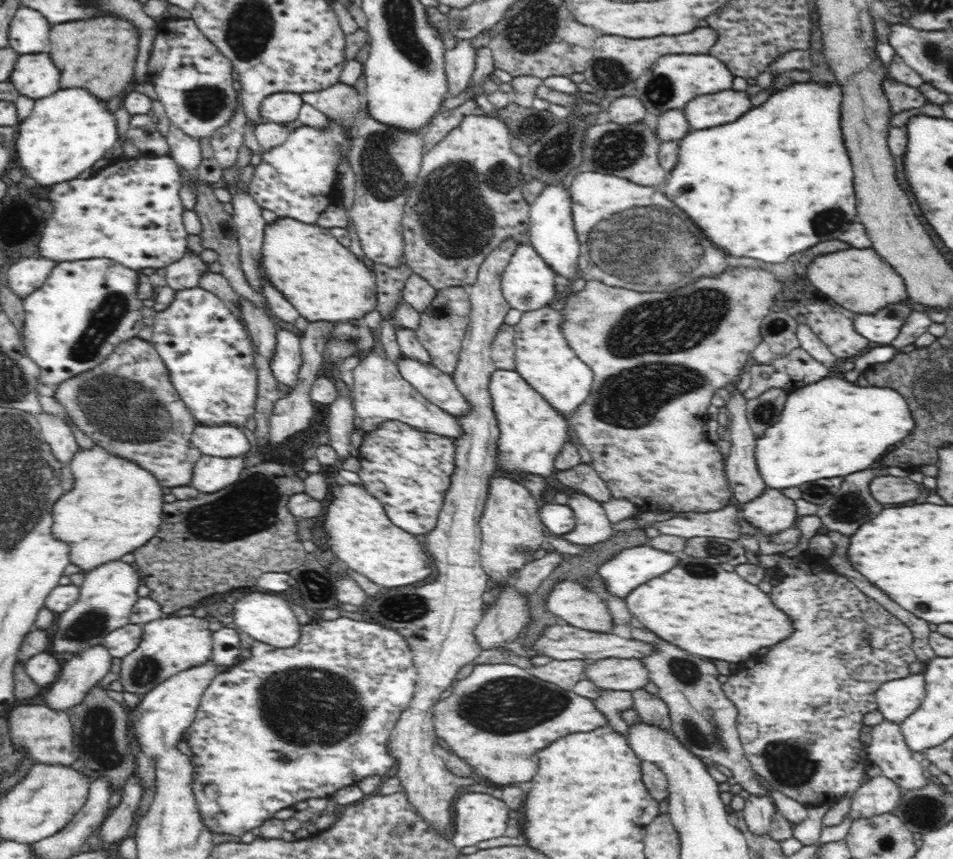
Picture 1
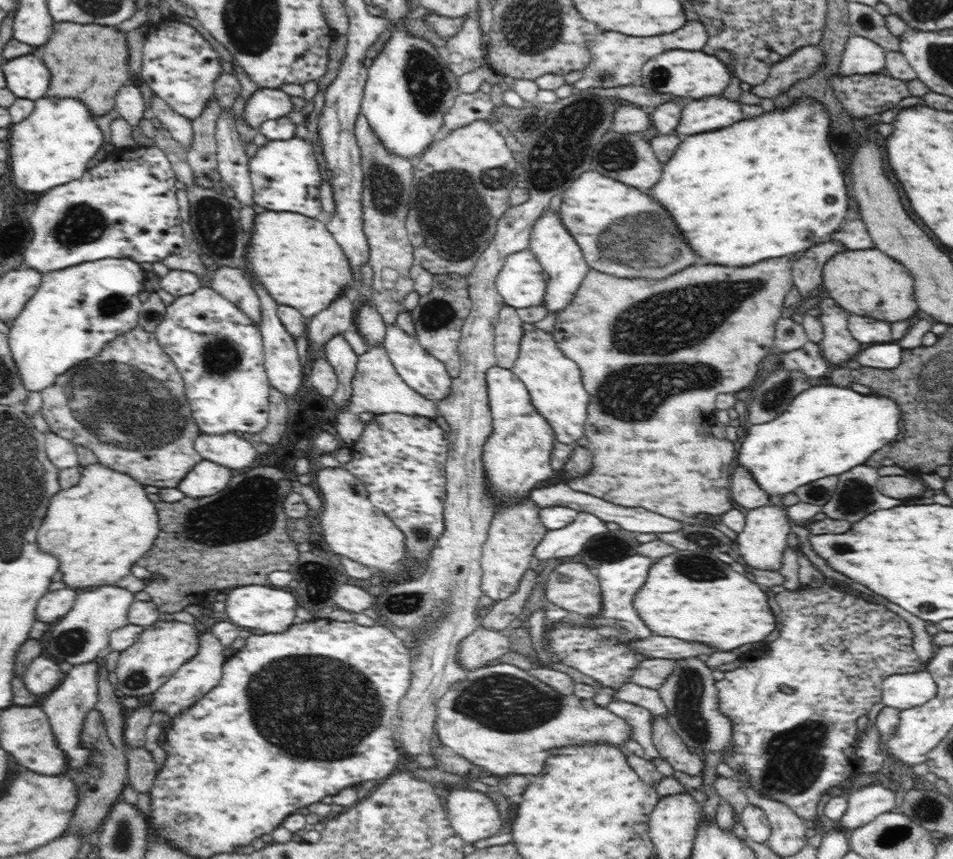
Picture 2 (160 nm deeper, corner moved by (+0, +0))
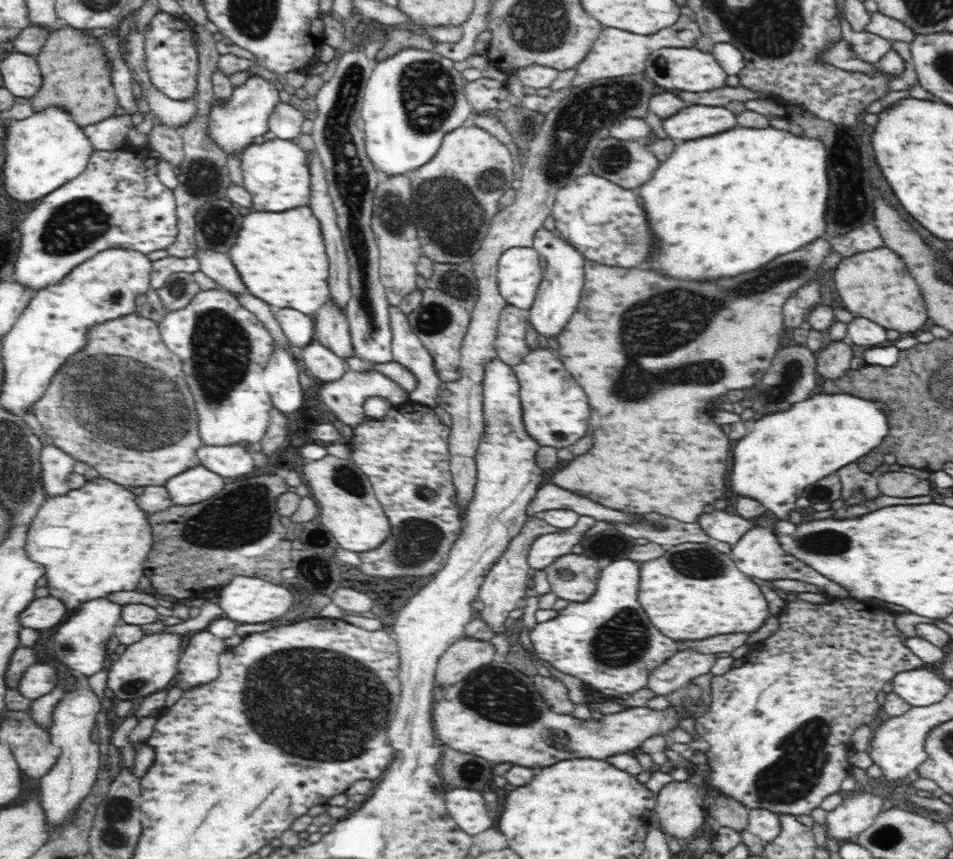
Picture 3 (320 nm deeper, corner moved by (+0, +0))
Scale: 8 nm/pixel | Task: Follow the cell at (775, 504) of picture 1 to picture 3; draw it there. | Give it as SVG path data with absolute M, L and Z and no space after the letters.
M767 514L754 519L750 530L748 530L736 544L731 545L731 552L729 555L735 566L738 567L738 570L746 574L746 576L761 578L764 581L790 579L809 582L817 587L819 586L819 588L823 588L825 594L828 594L831 598L848 598L848 592L846 592L842 586L834 584L832 580L826 578L826 575L816 572L813 568L796 560L794 556L790 556L783 550L773 531L775 520L776 517L772 514Z

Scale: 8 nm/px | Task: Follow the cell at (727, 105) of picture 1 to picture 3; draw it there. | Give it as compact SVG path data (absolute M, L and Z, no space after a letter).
M688 105L662 120L672 140L696 140L737 126L737 116L724 106Z

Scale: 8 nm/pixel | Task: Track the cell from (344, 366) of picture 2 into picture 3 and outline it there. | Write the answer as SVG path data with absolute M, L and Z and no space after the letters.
M332 298L314 314L313 338L332 349L343 360L356 357L349 333L346 310L340 309Z

